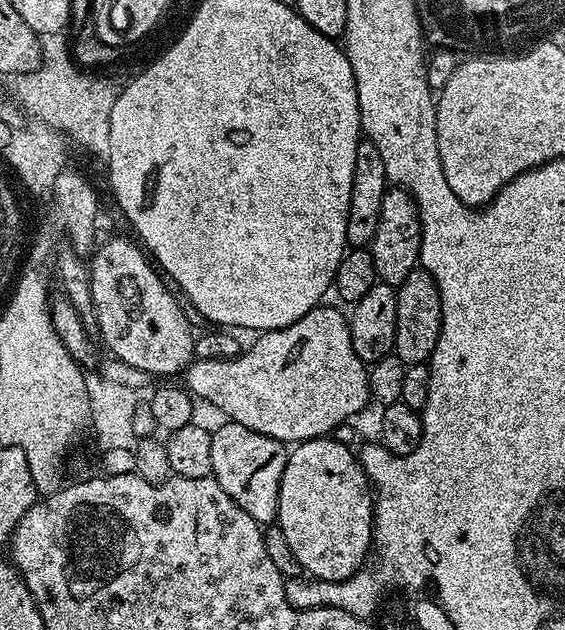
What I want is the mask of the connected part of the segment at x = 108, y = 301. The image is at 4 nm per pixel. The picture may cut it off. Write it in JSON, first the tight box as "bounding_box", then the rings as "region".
{"bounding_box":[90,238,196,376],"region":[[[129,238],[110,239],[90,262],[94,316],[100,320],[104,342],[112,349],[109,351],[121,362],[138,368],[145,376],[179,375],[192,365],[196,354],[192,326],[175,296],[160,283],[161,271]]]}

